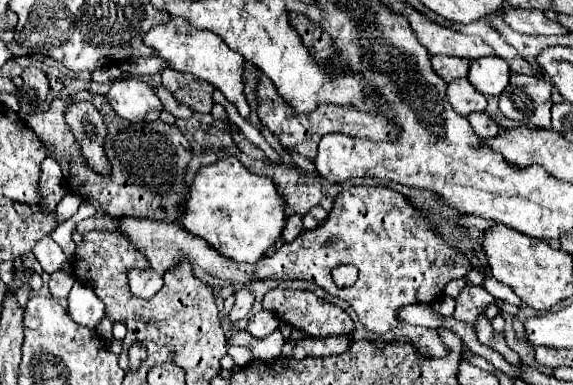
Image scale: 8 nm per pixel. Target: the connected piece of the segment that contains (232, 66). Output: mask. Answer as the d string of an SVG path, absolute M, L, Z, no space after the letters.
M172 16L168 24L150 28L144 36L144 44L150 46L170 68L174 68L178 72L190 72L190 74L214 84L226 96L226 100L238 108L240 116L244 120L248 120L251 109L246 104L244 84L242 84L244 58L238 52L230 50L230 46L222 38L218 38L218 34L212 34L210 30L194 28L184 18Z

